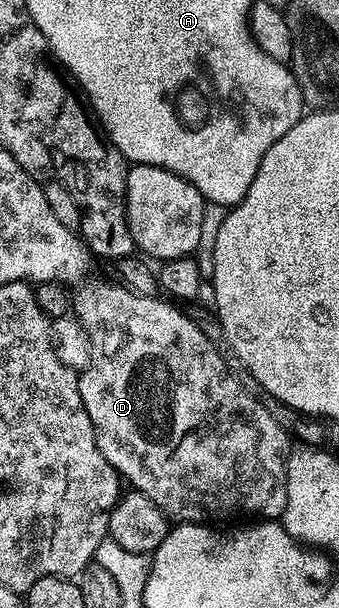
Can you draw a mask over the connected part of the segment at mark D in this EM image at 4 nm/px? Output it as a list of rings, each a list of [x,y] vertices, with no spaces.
[[[97,278],[94,282],[85,282],[71,298],[71,310],[89,337],[91,344],[91,360],[86,370],[79,374],[79,396],[83,396],[83,408],[87,408],[87,416],[91,416],[91,424],[95,428],[95,436],[99,436],[99,452],[112,466],[118,475],[132,489],[143,492],[165,513],[165,517],[174,523],[196,522],[209,524],[212,518],[245,518],[241,520],[277,520],[287,508],[287,460],[291,449],[291,435],[267,412],[264,401],[260,397],[248,394],[243,388],[240,377],[232,374],[227,368],[222,351],[213,341],[197,327],[188,313],[176,310],[172,301],[158,296],[139,296],[122,286],[120,281],[104,282]]]

